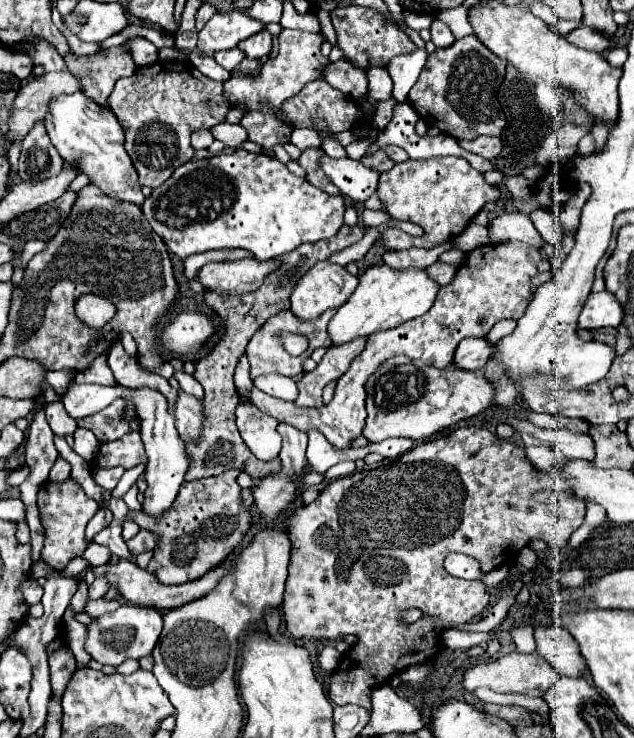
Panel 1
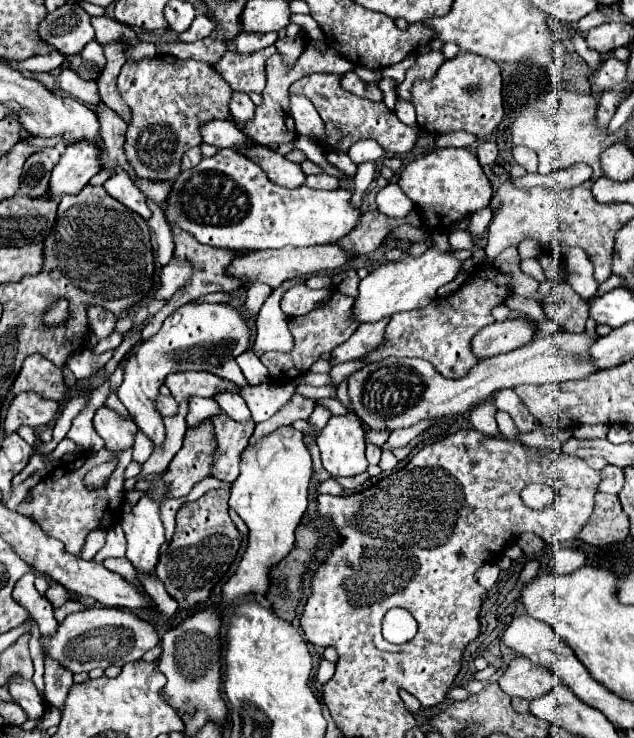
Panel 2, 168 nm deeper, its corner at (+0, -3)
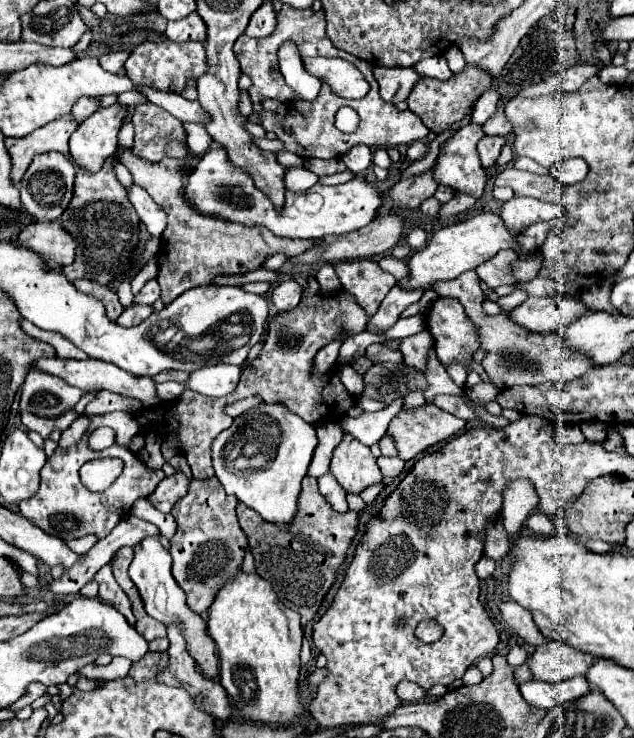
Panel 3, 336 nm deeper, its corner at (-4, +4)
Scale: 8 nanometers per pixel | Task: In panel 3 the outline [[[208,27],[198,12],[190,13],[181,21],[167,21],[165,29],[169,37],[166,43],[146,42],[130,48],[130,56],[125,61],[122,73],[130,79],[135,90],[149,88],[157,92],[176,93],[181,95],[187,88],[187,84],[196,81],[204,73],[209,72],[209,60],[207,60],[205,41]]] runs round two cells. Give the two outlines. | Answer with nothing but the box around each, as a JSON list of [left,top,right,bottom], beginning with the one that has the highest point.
[[165,12,207,42],[122,40,209,95]]

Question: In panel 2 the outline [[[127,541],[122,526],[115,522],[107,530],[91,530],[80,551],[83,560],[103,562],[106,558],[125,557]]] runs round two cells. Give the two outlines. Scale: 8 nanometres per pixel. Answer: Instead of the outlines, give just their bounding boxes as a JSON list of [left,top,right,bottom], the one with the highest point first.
[[93,522,127,562],[80,530,107,560]]

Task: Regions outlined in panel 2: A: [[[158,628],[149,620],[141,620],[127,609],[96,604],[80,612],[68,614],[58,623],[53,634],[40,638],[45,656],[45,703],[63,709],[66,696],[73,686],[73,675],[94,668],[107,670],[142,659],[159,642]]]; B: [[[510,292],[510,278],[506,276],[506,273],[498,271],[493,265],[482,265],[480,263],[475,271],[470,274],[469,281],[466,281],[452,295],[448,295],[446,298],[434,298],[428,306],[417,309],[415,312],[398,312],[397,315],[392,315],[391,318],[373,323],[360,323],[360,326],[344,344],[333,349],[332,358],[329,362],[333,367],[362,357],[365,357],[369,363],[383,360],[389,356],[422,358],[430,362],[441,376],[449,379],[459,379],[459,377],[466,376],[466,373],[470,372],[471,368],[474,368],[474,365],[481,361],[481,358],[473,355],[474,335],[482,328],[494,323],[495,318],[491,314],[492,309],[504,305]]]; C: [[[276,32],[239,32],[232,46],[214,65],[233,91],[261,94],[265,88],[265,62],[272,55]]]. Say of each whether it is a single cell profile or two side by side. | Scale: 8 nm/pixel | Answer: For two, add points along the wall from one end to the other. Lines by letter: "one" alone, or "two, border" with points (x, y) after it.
A: two, border (46, 658), (48, 656), (51, 659), (55, 659), (73, 674)
B: two, border (389, 318), (384, 330), (384, 343), (372, 351), (366, 358)
C: two, border (232, 47), (248, 53), (267, 46), (271, 47)

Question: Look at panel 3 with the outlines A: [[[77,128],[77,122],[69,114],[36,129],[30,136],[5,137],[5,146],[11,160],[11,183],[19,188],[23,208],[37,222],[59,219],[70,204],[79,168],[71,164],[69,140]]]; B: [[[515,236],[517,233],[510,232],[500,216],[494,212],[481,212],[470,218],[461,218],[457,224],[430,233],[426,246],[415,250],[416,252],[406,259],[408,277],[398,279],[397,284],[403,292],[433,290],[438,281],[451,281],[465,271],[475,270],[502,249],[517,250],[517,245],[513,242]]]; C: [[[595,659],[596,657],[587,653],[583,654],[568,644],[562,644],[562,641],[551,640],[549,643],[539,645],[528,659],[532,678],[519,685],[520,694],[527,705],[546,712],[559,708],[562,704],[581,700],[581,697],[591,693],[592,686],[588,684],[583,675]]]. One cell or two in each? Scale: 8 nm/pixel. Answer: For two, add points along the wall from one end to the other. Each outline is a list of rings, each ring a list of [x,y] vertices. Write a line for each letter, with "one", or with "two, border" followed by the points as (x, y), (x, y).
A: two, border (68, 156), (56, 150), (38, 153), (29, 162), (19, 180), (18, 186)
B: one
C: two, border (582, 676), (576, 675), (557, 682), (531, 679)

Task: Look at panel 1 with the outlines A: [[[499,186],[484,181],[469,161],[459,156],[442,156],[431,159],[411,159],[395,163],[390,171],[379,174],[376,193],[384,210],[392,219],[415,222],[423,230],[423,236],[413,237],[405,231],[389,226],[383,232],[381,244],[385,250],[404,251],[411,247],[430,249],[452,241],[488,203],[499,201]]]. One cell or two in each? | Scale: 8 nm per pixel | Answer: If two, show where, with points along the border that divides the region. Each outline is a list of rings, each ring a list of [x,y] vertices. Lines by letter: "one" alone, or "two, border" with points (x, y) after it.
A: one

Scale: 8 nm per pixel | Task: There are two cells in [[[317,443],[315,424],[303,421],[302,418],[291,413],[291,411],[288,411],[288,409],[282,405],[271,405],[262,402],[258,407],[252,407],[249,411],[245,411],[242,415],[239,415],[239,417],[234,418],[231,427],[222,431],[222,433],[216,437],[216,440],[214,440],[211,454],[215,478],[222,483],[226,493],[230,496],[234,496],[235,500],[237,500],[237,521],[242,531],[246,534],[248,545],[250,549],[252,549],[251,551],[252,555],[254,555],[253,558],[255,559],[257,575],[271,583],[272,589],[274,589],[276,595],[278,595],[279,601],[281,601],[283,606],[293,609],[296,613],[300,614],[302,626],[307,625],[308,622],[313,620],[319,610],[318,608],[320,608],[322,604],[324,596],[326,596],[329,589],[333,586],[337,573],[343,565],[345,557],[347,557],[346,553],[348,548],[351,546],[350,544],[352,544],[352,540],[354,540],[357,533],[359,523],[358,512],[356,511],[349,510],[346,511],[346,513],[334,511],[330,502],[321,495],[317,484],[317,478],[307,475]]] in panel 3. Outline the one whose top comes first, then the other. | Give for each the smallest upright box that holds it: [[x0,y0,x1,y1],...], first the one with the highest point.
[[212,402,317,525],[236,475,359,626]]

